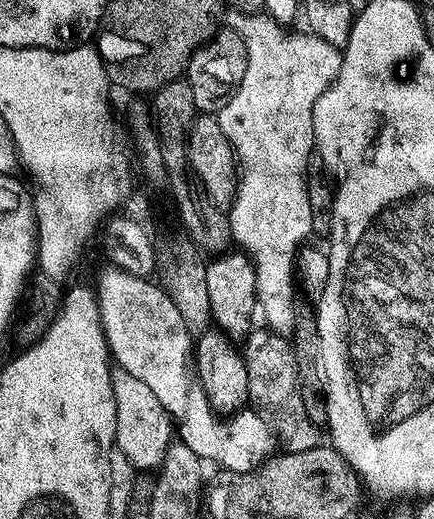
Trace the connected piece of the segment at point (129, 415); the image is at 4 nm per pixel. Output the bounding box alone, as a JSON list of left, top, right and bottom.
[111,365,172,471]

